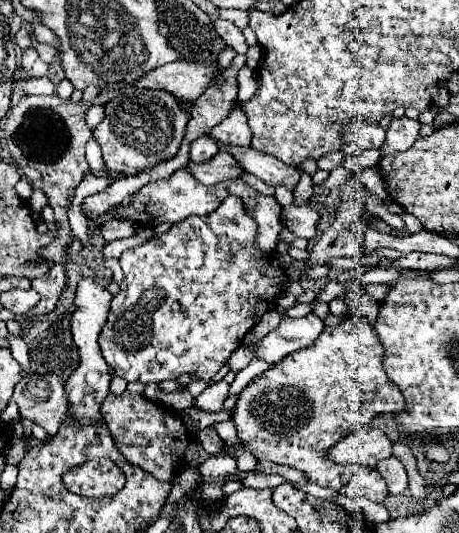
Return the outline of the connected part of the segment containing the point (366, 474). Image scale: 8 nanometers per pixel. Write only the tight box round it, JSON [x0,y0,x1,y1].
[231,315,405,503]

